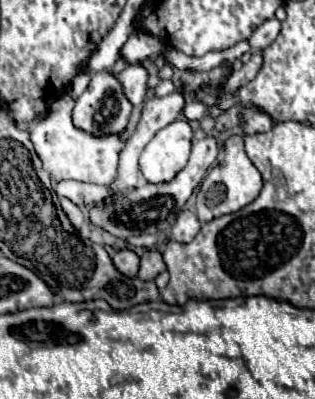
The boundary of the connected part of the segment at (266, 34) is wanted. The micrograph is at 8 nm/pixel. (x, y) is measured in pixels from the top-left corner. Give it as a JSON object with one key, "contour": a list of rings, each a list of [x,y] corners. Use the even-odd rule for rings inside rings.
{"contour":[[[269,18],[269,20],[265,20],[265,24],[255,28],[255,32],[249,38],[253,52],[267,48],[279,36],[279,30],[281,30],[281,22],[277,18]]]}

